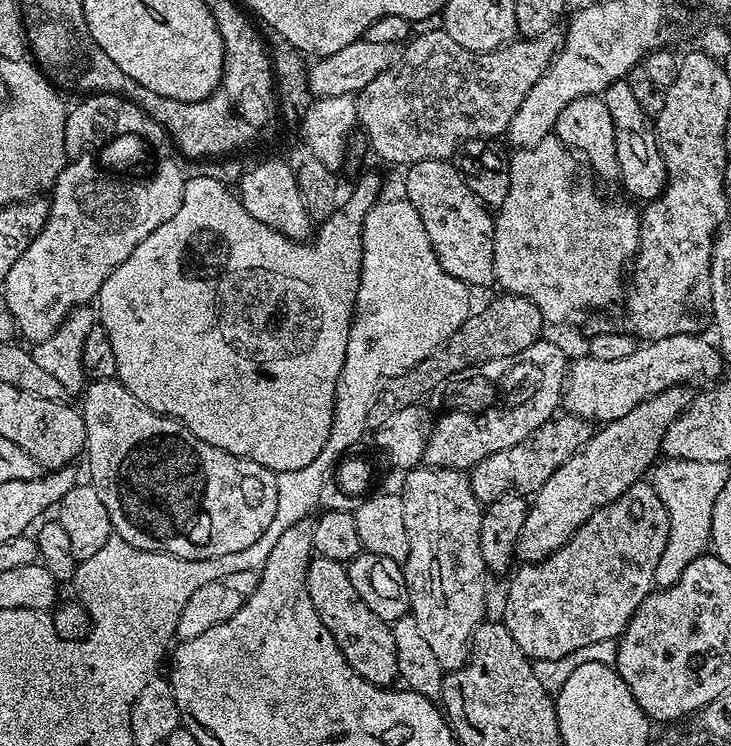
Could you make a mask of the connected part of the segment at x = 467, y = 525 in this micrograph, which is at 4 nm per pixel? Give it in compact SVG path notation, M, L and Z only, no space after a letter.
M417 466L405 476L408 477L399 495L406 514L406 534L410 538L410 554L402 565L412 603L410 615L414 622L418 622L420 633L426 637L434 658L438 658L438 666L449 673L467 664L472 635L486 616L484 607L488 604L490 573L486 562L482 562L482 505L478 498L474 498L468 476L461 469Z

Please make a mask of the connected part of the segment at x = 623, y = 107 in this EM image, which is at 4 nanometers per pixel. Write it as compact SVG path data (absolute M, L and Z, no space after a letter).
M627 79L614 82L602 93L606 110L614 122L614 142L616 143L616 170L618 180L624 183L631 199L636 202L657 200L668 184L668 165L662 158L656 141L656 126L653 117L642 110L636 95L631 92Z

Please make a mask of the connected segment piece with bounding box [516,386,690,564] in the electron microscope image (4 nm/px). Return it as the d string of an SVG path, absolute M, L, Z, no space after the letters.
M687 387L667 388L665 392L651 396L646 402L634 406L630 414L597 427L583 448L576 449L576 453L569 460L562 462L562 466L558 466L558 470L554 470L554 474L550 474L550 478L546 478L544 485L531 497L526 522L522 526L520 540L516 543L516 560L526 564L545 560L550 553L558 551L602 506L614 502L628 489L641 483L661 455L660 447L666 430L670 430L672 423L684 413L689 399L690 392Z

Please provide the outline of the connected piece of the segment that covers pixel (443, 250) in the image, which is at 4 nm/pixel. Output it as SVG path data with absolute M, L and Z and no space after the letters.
M423 160L411 165L403 173L408 201L418 210L418 218L422 218L422 226L426 226L426 238L430 238L430 246L446 274L458 278L463 284L492 284L494 280L494 230L496 221L487 204L483 204L470 190L463 172L455 163L446 160Z

